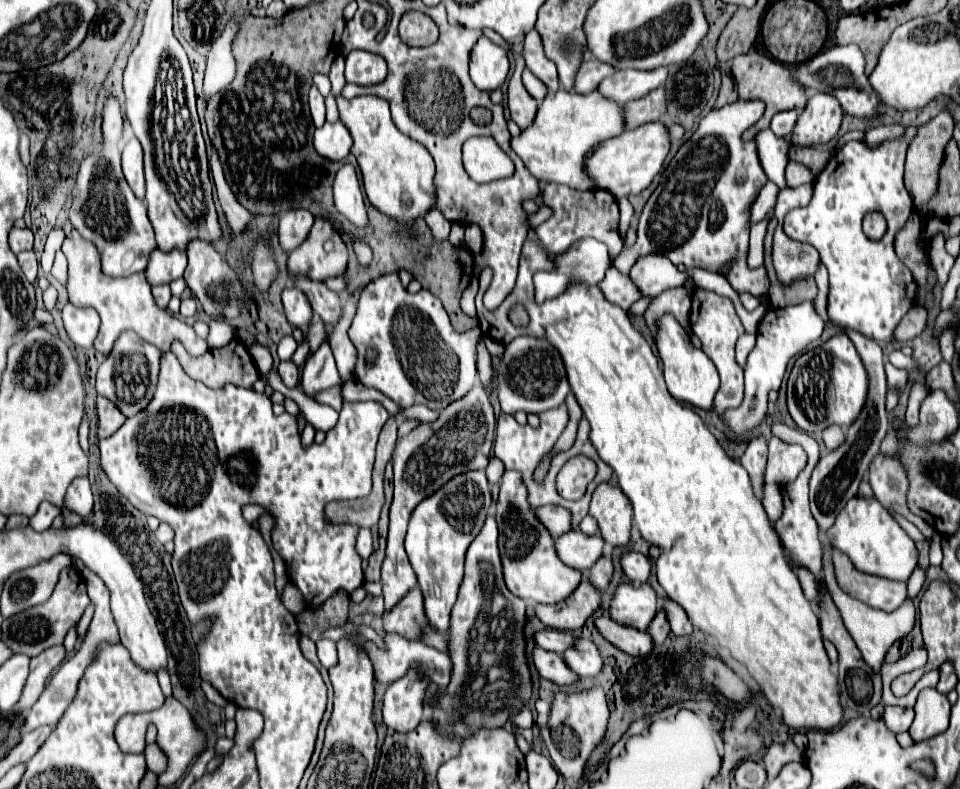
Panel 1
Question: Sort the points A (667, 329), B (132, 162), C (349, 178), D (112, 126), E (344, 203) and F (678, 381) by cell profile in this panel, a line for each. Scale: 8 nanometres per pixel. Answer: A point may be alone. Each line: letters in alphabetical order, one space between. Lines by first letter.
A F
B
C E
D

